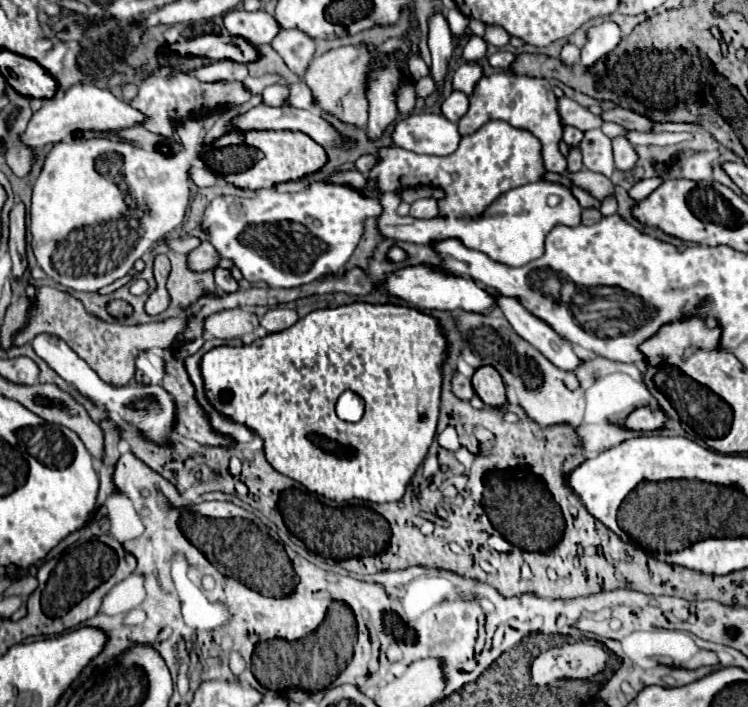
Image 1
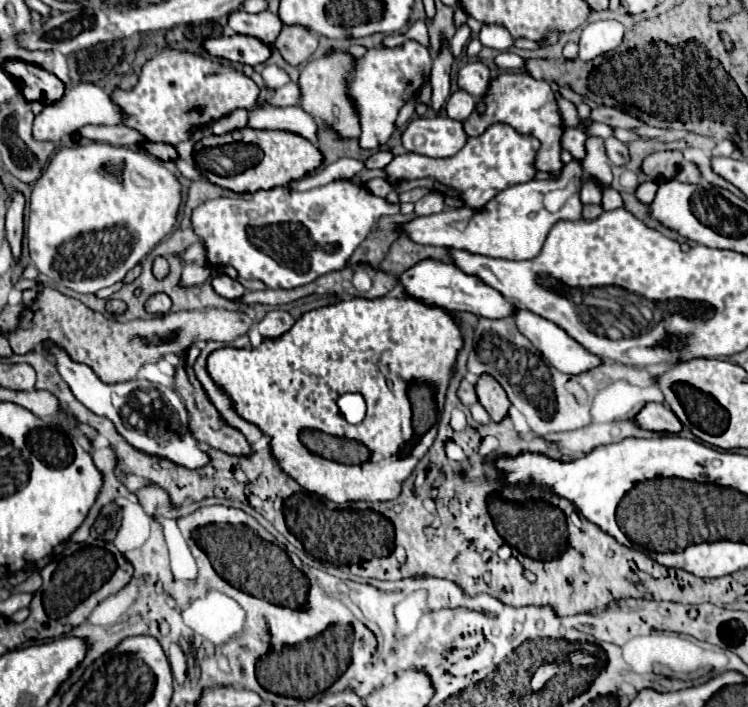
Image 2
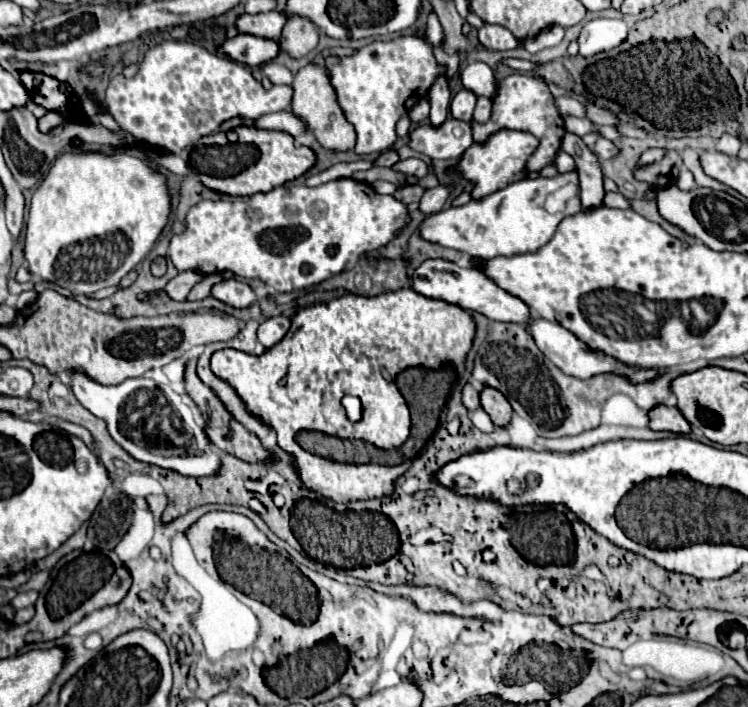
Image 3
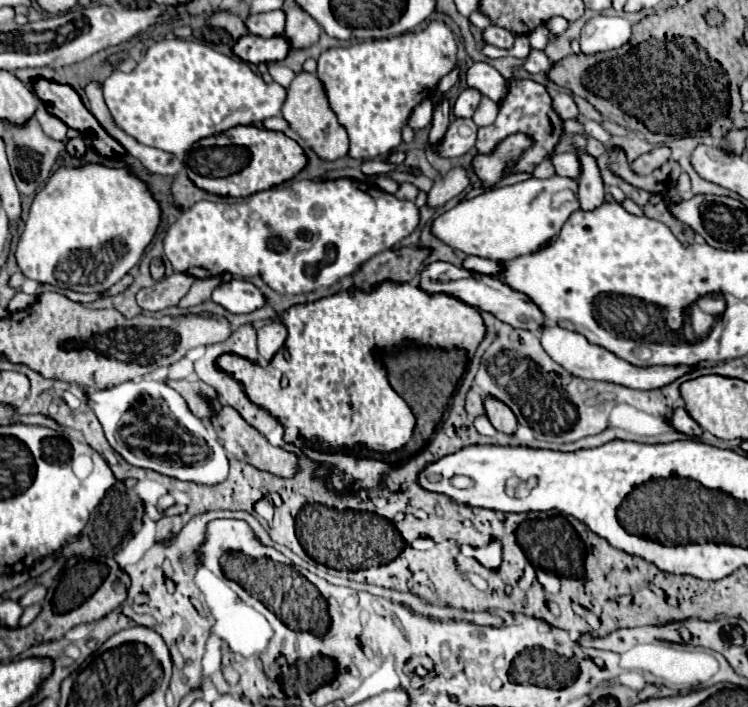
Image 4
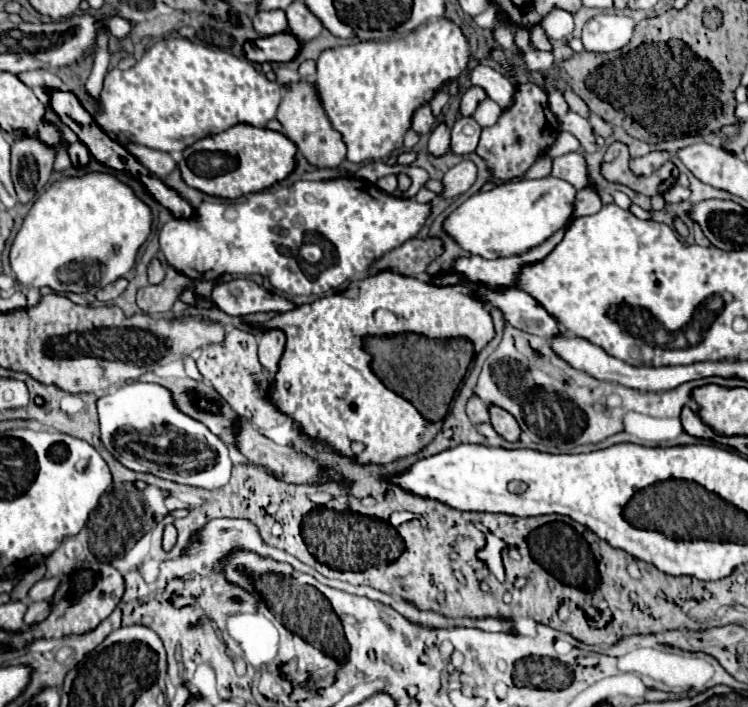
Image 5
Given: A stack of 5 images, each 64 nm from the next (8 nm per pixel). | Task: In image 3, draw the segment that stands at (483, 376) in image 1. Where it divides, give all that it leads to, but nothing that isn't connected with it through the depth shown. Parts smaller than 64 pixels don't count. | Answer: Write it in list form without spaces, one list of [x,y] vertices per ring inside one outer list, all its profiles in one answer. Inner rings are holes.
[[[484,388],[480,394],[480,402],[482,408],[488,412],[490,420],[494,422],[494,426],[504,428],[510,424],[512,420],[512,406],[508,404],[508,400],[494,388]]]

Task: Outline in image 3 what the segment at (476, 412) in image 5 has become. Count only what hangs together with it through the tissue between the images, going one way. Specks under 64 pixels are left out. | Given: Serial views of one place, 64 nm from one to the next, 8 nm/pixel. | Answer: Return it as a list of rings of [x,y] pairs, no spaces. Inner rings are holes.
[[[466,384],[462,392],[462,402],[468,408],[468,412],[474,412],[476,408],[480,408],[480,394],[470,384]]]

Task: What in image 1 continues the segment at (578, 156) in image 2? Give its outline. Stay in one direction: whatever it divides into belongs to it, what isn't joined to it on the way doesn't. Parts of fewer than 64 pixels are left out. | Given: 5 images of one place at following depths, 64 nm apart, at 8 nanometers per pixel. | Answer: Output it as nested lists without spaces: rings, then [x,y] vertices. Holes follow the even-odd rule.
[[[564,126],[564,136],[562,136],[562,140],[572,148],[572,146],[578,146],[580,142],[582,142],[582,138],[584,138],[584,134],[578,130],[578,128],[574,128],[574,126]]]

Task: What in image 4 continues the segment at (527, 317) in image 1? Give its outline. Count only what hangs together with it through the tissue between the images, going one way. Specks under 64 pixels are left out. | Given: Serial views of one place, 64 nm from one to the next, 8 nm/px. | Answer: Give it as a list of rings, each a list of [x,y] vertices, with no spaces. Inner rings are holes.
[[[544,326],[540,330],[540,340],[542,340],[544,350],[550,354],[550,358],[578,378],[614,382],[614,384],[620,384],[620,386],[636,388],[636,390],[658,390],[658,388],[664,388],[668,384],[672,384],[674,380],[692,372],[690,366],[650,366],[650,368],[632,366],[632,364],[616,358],[612,352],[604,350],[602,346],[592,346],[582,334],[564,330],[560,326]]]

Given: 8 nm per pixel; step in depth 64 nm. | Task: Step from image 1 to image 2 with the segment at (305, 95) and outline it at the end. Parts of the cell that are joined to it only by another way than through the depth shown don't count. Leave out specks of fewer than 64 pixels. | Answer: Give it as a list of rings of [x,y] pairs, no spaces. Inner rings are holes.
[[[288,82],[286,86],[282,86],[282,88],[278,88],[270,94],[266,98],[266,104],[268,106],[278,106],[278,108],[298,106],[300,104],[300,88],[294,82]]]

